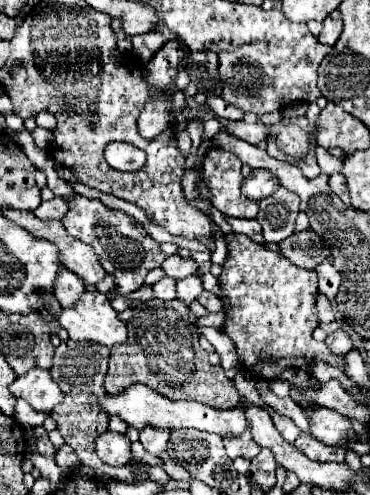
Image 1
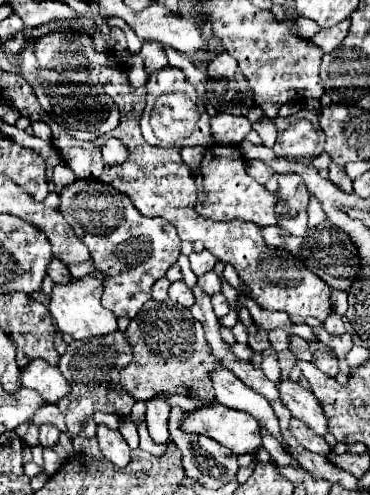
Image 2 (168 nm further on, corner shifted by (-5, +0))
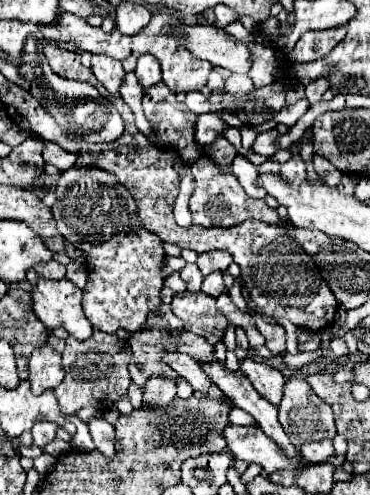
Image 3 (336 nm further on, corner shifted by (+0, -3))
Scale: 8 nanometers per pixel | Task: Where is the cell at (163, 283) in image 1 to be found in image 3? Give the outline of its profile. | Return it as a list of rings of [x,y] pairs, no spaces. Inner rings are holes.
[[[183,291],[173,297],[171,307],[173,313],[183,321],[183,327],[195,335],[205,337],[207,343],[215,345],[225,337],[229,319],[217,311],[215,297],[205,295],[203,291]]]

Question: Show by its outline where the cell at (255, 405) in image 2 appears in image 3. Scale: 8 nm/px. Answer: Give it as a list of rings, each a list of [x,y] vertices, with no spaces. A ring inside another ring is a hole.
[[[163,355],[161,361],[165,361],[173,371],[179,373],[179,377],[187,379],[195,391],[207,393],[209,389],[209,377],[203,373],[201,365],[191,357],[191,355]]]

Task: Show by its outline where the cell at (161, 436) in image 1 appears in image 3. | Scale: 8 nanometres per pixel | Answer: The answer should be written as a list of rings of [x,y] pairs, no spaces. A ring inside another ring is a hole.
[[[149,377],[149,381],[143,387],[143,403],[153,407],[163,407],[177,395],[177,387],[171,379],[165,377]]]

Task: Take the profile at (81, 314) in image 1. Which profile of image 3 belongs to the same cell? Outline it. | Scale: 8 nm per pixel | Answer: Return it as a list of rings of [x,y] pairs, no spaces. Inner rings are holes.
[[[39,277],[37,285],[31,287],[33,313],[37,319],[47,329],[67,329],[67,333],[79,341],[93,333],[93,327],[81,309],[81,297],[83,291],[67,279],[51,281]]]

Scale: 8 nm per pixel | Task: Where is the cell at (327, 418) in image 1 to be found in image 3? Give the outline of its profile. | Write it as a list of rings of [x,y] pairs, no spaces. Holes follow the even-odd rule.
[[[241,359],[241,371],[245,373],[245,377],[249,377],[249,381],[253,383],[255,389],[283,389],[283,383],[285,383],[285,377],[269,367],[267,363],[261,363],[261,361],[255,361],[255,359]]]

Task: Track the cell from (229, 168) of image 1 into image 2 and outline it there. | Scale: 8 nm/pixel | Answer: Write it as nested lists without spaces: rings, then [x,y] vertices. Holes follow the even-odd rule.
[[[214,146],[210,148],[200,164],[200,172],[204,176],[204,188],[208,198],[204,202],[196,202],[196,210],[200,216],[212,220],[246,220],[258,226],[272,226],[276,224],[274,204],[276,196],[266,192],[262,184],[258,184],[248,172],[242,154],[236,148],[228,146]]]

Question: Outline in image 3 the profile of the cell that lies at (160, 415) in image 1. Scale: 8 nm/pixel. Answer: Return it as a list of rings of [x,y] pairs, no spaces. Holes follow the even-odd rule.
[[[225,427],[225,441],[233,455],[247,463],[259,463],[267,473],[281,469],[299,469],[297,459],[289,459],[259,427]]]

